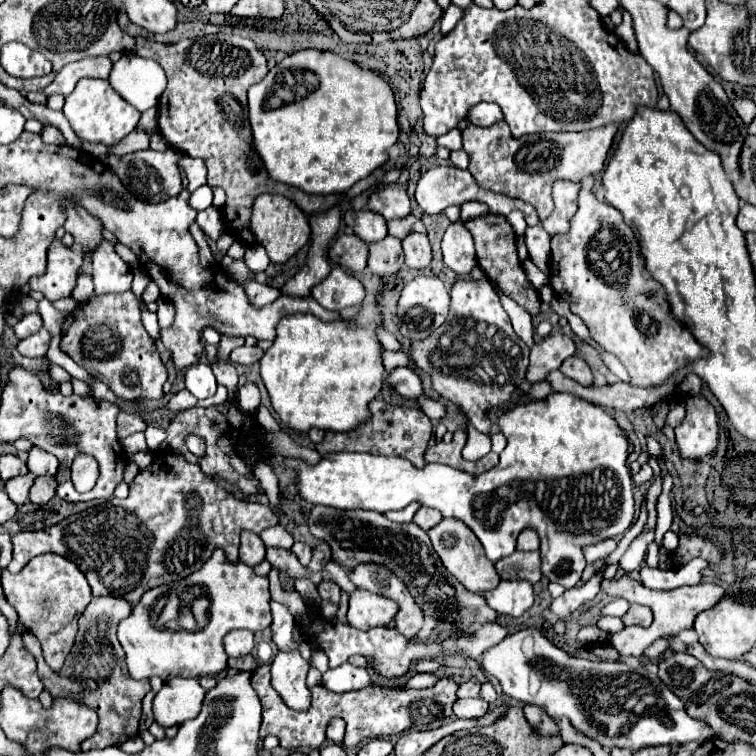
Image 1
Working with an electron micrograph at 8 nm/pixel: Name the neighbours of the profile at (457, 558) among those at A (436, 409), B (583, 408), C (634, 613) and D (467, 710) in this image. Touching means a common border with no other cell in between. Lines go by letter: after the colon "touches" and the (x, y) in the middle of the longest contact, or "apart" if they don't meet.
A: apart
B: touches (474, 535)
C: apart
D: apart

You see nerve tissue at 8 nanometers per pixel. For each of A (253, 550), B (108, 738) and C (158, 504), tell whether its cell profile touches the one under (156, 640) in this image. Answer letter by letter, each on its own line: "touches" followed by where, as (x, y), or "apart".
A: touches (245, 563)
B: touches (124, 650)
C: touches (209, 557)

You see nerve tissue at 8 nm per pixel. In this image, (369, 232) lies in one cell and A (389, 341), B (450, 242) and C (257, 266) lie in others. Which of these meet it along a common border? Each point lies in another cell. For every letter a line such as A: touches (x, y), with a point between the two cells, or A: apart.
A: apart
B: apart
C: apart

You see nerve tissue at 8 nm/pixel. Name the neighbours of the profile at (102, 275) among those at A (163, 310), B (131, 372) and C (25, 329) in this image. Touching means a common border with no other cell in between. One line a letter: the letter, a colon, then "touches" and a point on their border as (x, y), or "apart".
A: apart
B: touches (111, 293)
C: apart

